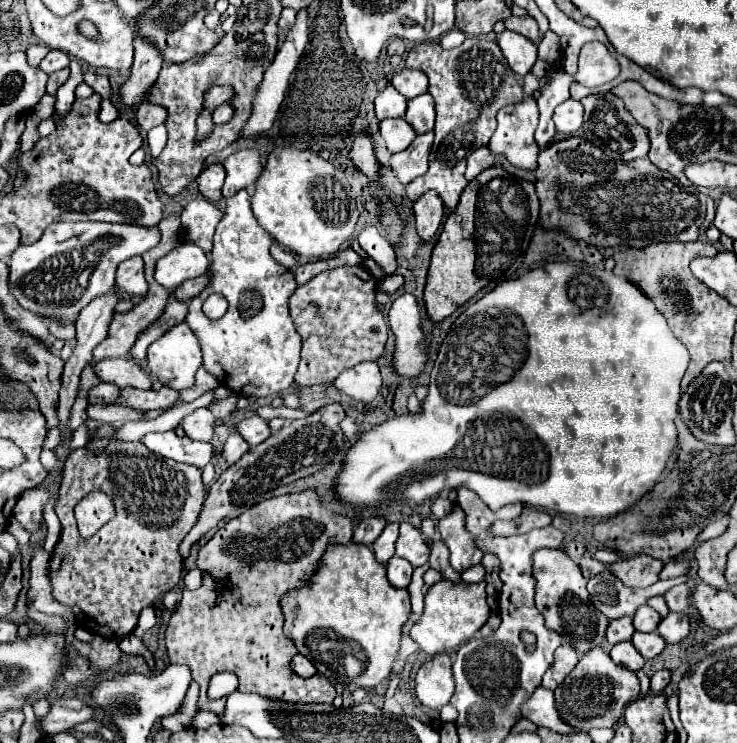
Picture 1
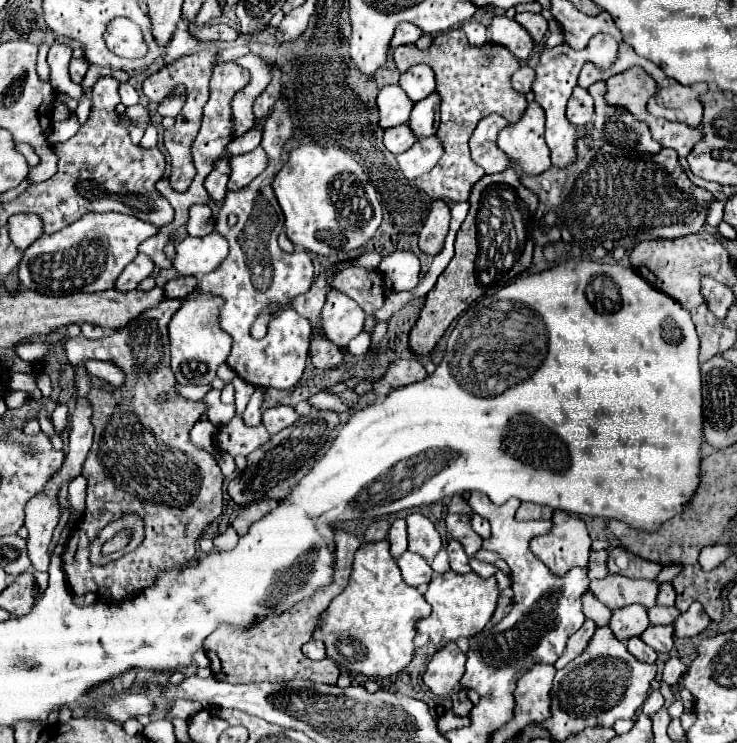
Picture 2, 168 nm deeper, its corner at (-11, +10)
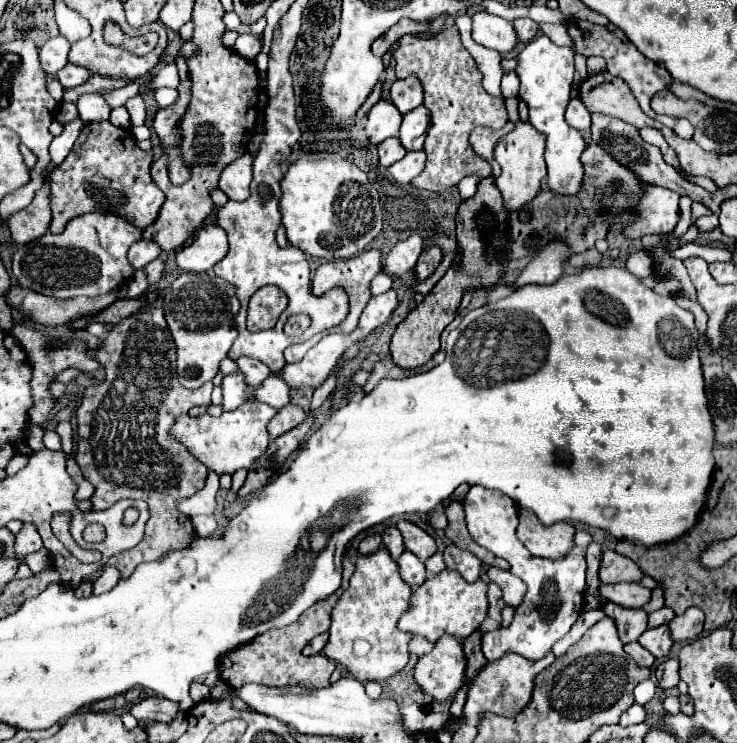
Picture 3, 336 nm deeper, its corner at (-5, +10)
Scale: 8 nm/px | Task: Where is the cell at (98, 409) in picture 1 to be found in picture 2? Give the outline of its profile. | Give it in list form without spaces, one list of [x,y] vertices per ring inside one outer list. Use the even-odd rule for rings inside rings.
[[[211,389],[203,399],[199,399],[199,403],[203,403],[203,405],[207,407],[205,415],[207,415],[207,419],[209,419],[215,427],[227,425],[227,423],[233,419],[233,415],[235,415],[235,405],[225,405],[225,403],[221,403],[219,393],[221,393],[221,391]]]

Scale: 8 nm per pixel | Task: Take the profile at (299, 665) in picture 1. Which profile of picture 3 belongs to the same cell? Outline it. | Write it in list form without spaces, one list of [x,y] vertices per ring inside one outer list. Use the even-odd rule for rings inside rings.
[[[321,633],[321,635],[313,637],[313,639],[305,645],[303,655],[317,655],[317,653],[321,653],[321,649],[323,649],[325,643],[327,643],[327,639],[329,639],[329,633]]]

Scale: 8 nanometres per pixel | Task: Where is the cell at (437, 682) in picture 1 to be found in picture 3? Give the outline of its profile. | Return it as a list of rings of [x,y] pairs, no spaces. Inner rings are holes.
[[[441,637],[433,651],[423,655],[415,665],[415,683],[423,693],[437,701],[447,701],[465,683],[465,653],[463,645],[451,637]]]

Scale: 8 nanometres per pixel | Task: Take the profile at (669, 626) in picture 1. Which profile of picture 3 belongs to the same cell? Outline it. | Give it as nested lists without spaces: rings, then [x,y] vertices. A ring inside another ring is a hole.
[[[691,607],[691,609],[687,609],[683,615],[675,617],[675,619],[669,623],[671,637],[673,637],[675,641],[695,639],[695,637],[699,637],[701,631],[703,631],[703,621],[705,621],[703,611],[697,609],[697,607]]]

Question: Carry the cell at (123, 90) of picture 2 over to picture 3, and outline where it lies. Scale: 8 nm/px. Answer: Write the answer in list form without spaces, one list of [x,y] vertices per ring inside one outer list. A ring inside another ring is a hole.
[[[135,95],[131,97],[127,103],[125,103],[129,115],[131,115],[131,123],[133,125],[143,125],[145,123],[145,103],[141,99],[141,95]]]

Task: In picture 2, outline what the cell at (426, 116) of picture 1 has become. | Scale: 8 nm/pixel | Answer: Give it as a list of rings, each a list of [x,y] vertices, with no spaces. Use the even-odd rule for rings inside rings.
[[[435,91],[429,97],[425,97],[423,101],[415,103],[409,125],[417,137],[429,137],[437,131],[439,105],[441,105],[441,99],[439,99],[439,93],[435,93]]]

